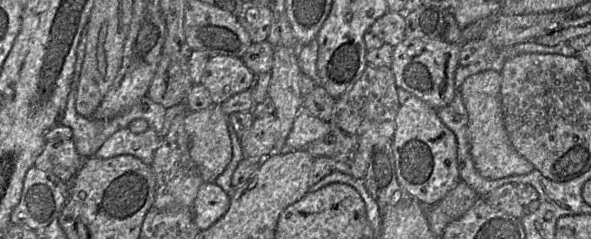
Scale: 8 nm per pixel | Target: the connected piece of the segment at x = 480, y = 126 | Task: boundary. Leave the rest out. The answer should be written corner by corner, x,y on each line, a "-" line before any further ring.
487,70
469,76
460,93
468,113
468,141
470,154
478,173
487,179
500,179
513,175
526,175
534,168
513,148
504,125
501,106
501,74

